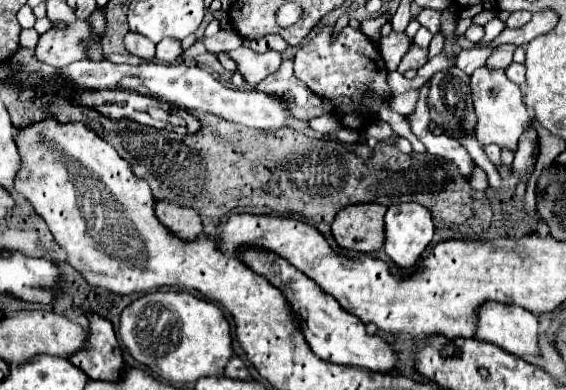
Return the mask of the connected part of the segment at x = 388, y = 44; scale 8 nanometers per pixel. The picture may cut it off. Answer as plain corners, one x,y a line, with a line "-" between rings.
390,33
388,37
382,39
380,55
382,55
388,71
394,71
396,65
400,63
400,59
402,59
402,55
406,53
406,41
408,41
408,37
404,33
402,35

